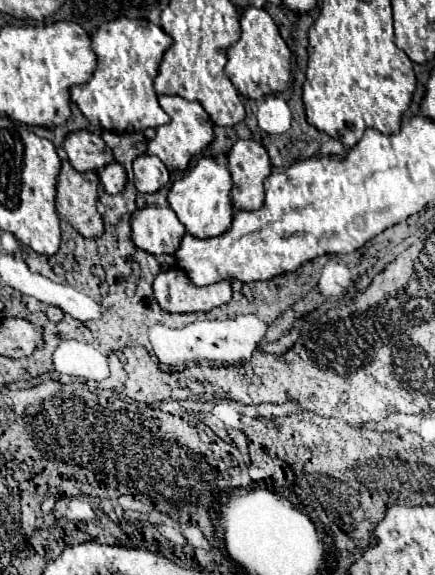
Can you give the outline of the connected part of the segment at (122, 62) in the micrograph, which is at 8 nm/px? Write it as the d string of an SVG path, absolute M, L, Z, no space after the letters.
M116 18L112 22L104 22L92 34L92 50L96 54L96 70L86 84L72 86L70 96L72 102L80 108L86 120L94 126L102 126L108 132L124 134L124 132L142 132L146 128L158 128L166 124L170 118L158 106L158 96L154 92L152 80L158 74L158 64L166 52L166 48L173 44L172 38L160 26L150 24L148 20L130 20L130 18Z

